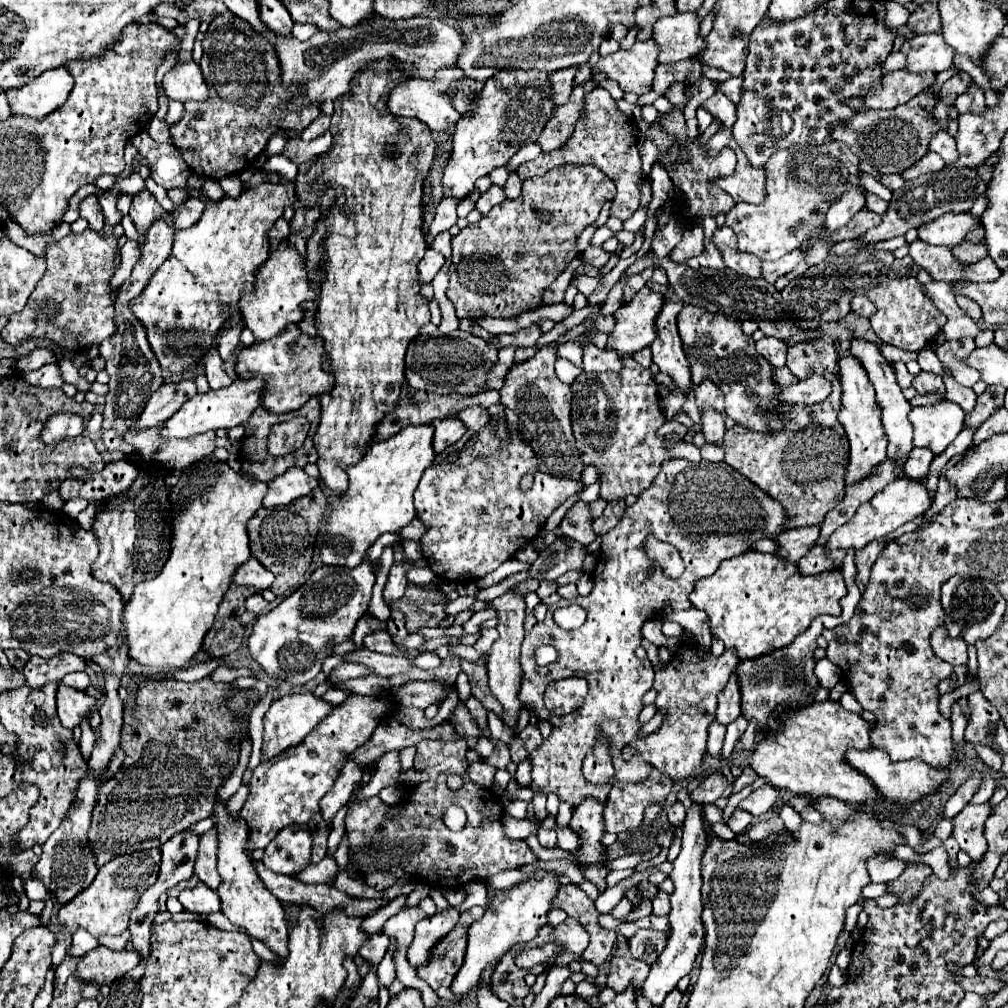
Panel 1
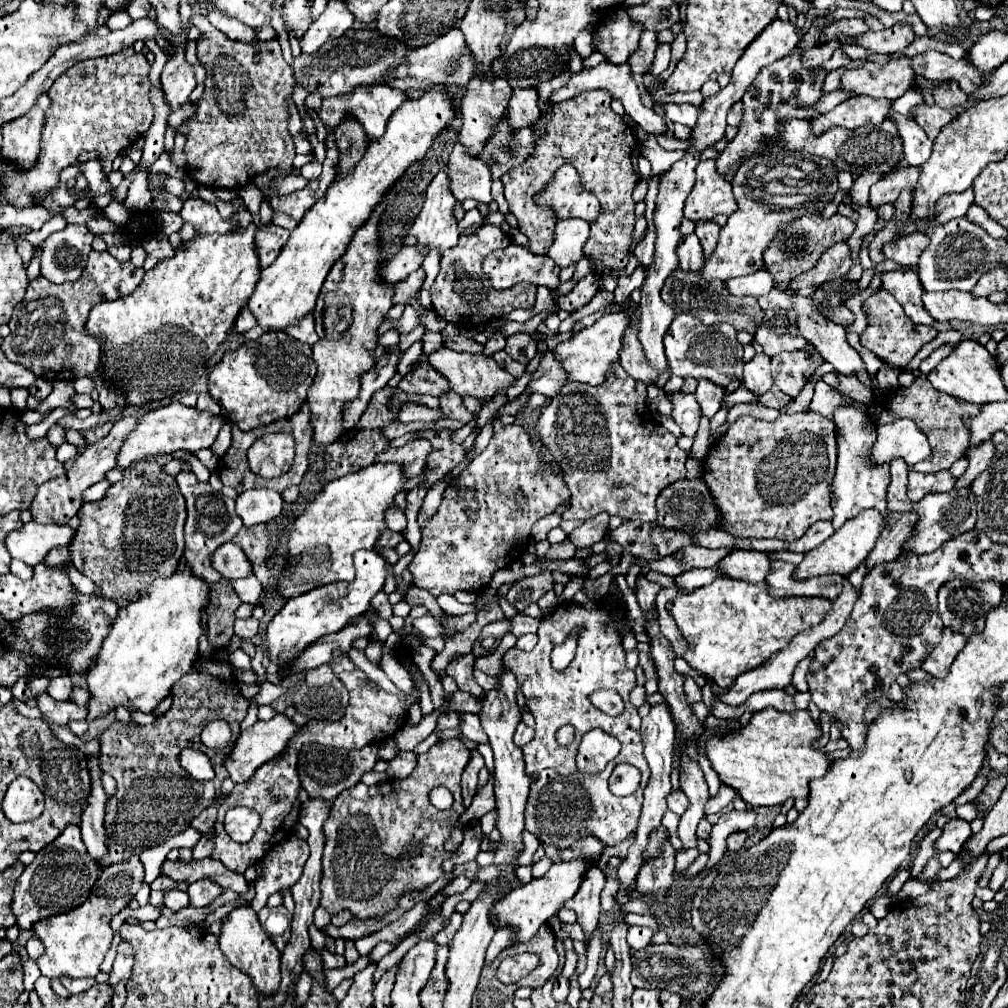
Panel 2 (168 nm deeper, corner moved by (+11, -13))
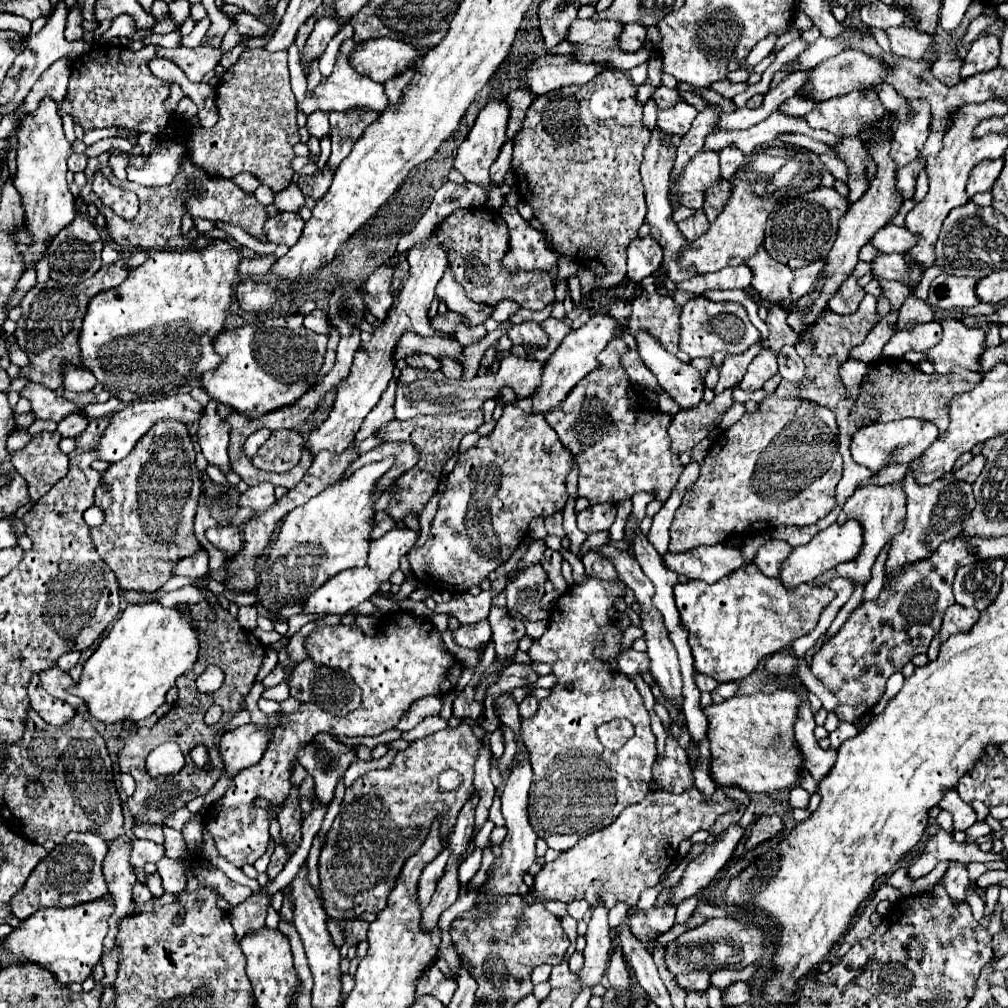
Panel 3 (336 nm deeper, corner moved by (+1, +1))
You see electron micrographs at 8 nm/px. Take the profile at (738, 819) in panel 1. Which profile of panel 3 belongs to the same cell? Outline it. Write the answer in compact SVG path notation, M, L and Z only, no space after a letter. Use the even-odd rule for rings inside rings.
M772 814L772 816L760 816L754 822L754 828L752 828L752 832L750 832L748 840L746 840L746 848L754 848L756 844L772 838L776 832L782 830L782 826L784 824L782 824L782 820L776 814Z

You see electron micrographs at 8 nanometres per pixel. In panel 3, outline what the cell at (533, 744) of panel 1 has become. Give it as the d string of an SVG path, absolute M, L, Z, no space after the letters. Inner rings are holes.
M526 696L520 702L520 716L522 720L530 720L530 716L534 716L534 712L538 712L538 698L536 696Z

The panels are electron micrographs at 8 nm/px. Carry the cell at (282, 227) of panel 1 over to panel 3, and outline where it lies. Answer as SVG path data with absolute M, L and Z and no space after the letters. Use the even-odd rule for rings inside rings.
M280 212L266 220L266 240L276 246L294 246L304 228L304 220L296 212Z

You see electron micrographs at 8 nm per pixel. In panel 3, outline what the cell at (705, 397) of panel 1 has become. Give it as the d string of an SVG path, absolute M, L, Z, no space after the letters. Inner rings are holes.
M760 343L750 346L744 354L738 354L738 356L726 356L724 364L720 366L720 380L714 388L714 394L720 394L724 392L728 386L734 386L742 380L742 376L746 374L746 368L748 364L754 360L754 356L760 352Z

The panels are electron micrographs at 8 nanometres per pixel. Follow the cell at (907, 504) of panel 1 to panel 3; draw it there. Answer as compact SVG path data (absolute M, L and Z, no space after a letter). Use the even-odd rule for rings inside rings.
M848 520L846 524L832 524L826 530L818 532L808 544L798 546L792 550L792 554L788 556L788 560L784 560L782 570L780 570L780 580L788 586L794 588L802 582L812 582L816 576L836 568L838 564L846 562L846 560L854 560L854 556L858 556L858 552L862 550L862 524L858 524L858 520Z

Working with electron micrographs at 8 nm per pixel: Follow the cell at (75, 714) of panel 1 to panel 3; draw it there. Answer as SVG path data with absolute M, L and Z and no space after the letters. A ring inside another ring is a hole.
M50 668L50 670L44 670L40 674L40 682L42 682L42 688L52 696L52 698L58 698L62 702L68 702L72 708L78 708L84 704L82 698L78 696L72 696L68 694L68 688L72 688L76 682L66 674L66 672L60 672L60 668Z

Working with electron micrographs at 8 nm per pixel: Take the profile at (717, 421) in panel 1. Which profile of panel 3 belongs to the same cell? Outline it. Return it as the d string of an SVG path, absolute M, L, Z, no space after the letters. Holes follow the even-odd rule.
M640 332L636 342L642 362L652 370L658 384L674 398L674 402L678 402L682 408L694 408L694 404L702 402L704 384L698 368L668 354L662 344L658 344L646 332Z

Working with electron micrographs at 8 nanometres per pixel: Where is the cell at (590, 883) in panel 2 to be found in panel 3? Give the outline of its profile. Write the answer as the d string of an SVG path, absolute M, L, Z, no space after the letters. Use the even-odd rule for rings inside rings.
M604 904L592 906L592 918L588 922L586 932L586 948L584 948L584 968L580 970L582 986L594 986L602 980L608 964L608 954L612 950L612 934L608 926L608 910Z

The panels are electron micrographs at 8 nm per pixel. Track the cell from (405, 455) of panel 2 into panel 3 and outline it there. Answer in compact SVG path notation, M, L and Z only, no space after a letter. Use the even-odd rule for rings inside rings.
M384 442L376 448L372 448L370 452L362 454L358 460L354 460L350 464L350 468L346 470L344 478L348 478L352 472L356 472L360 466L364 464L370 464L370 462L378 462L386 456L394 456L396 462L394 462L394 468L390 468L390 472L386 472L380 480L378 480L378 496L384 492L386 486L390 486L398 476L402 476L402 472L414 468L414 464L418 462L418 450L412 446L412 444L406 444L406 442Z

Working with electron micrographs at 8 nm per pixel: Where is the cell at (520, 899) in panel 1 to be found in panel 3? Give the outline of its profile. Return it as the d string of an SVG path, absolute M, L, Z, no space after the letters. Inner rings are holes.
M692 788L680 796L670 792L650 792L646 800L634 808L626 808L610 824L586 838L582 838L570 852L562 852L554 862L544 864L544 868L534 876L532 896L544 900L572 902L584 898L588 904L602 900L610 910L616 902L628 902L634 906L642 890L652 888L660 882L662 872L676 860L678 844L690 838L698 830L710 830L716 818L736 806L734 800L724 796L718 788L710 802L704 802L698 788Z

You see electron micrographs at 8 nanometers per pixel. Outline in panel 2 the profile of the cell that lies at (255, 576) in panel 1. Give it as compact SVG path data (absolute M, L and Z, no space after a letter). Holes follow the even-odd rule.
M234 542L222 544L212 556L210 556L212 566L228 580L238 580L246 578L252 572L252 564L248 562L246 554L236 546Z

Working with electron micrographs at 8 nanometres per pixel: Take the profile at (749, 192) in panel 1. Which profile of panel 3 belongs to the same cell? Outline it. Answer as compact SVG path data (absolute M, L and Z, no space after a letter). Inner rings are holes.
M700 152L690 160L686 166L678 192L682 192L682 204L688 208L702 208L706 200L706 188L718 184L722 180L720 166L718 166L718 152Z

